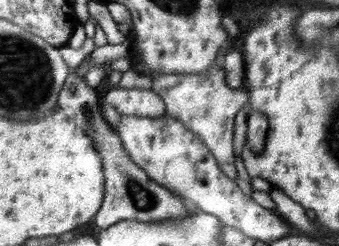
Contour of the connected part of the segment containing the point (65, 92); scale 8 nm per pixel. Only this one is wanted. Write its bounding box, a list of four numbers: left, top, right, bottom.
[58,70,194,229]

